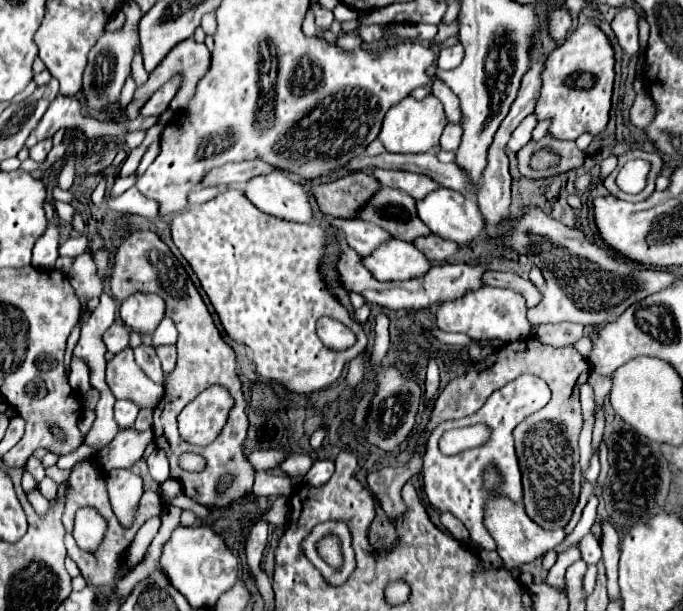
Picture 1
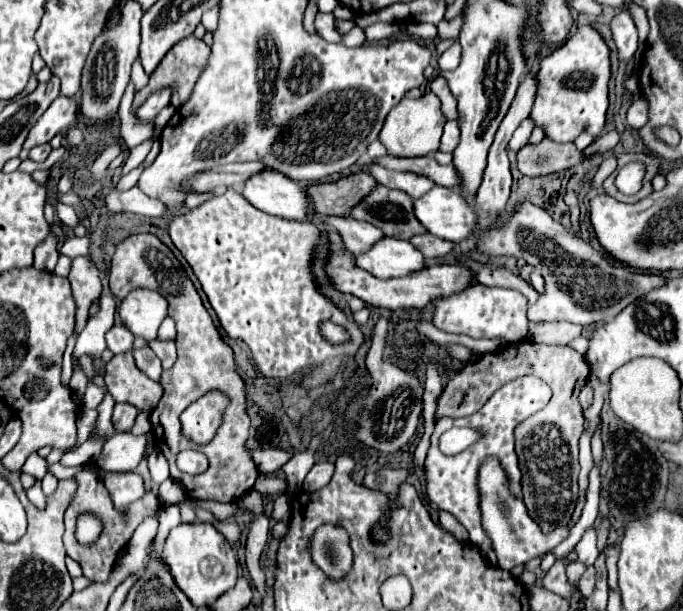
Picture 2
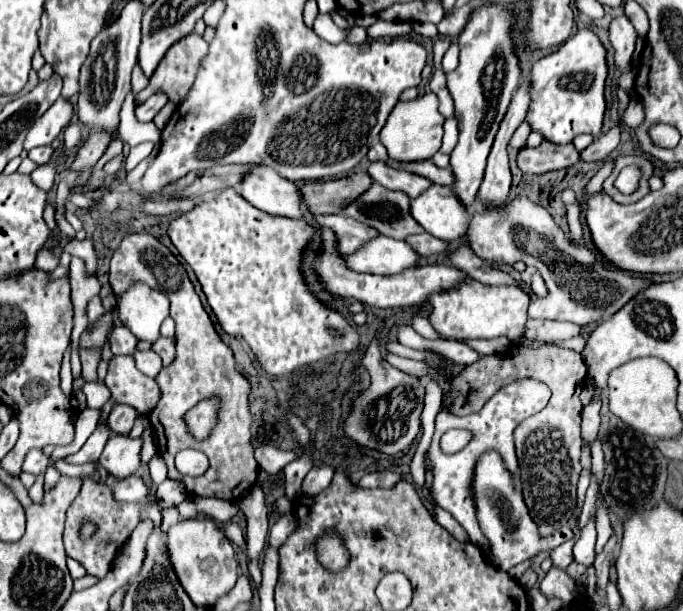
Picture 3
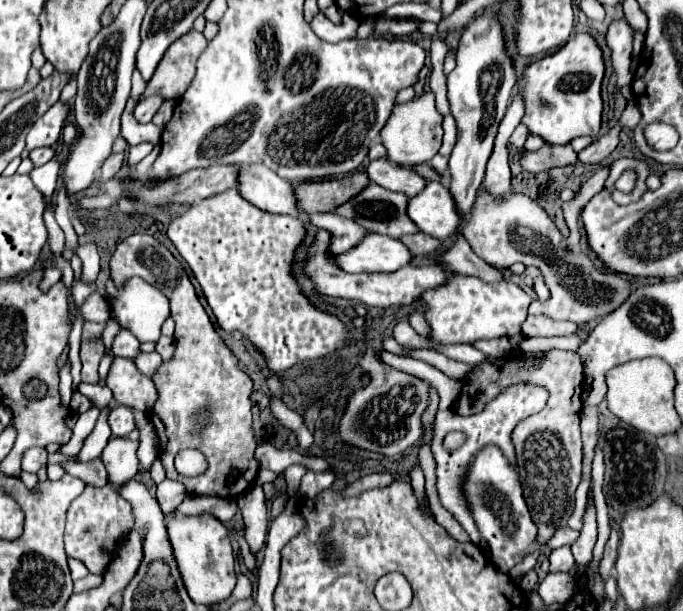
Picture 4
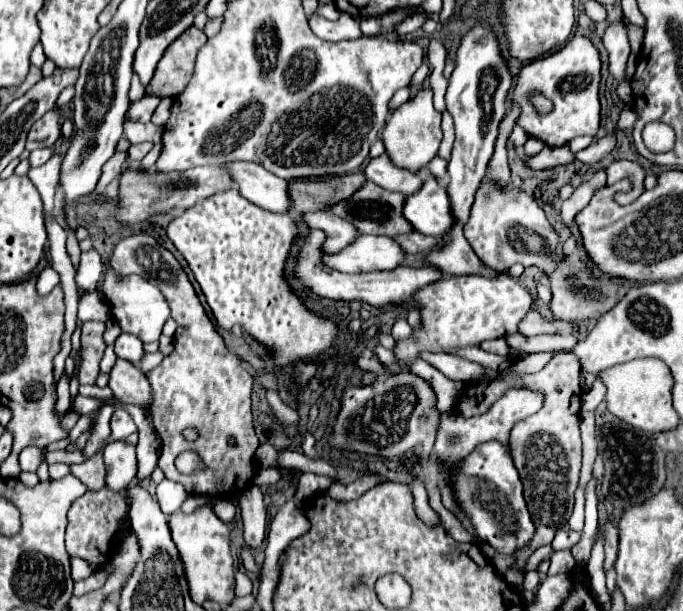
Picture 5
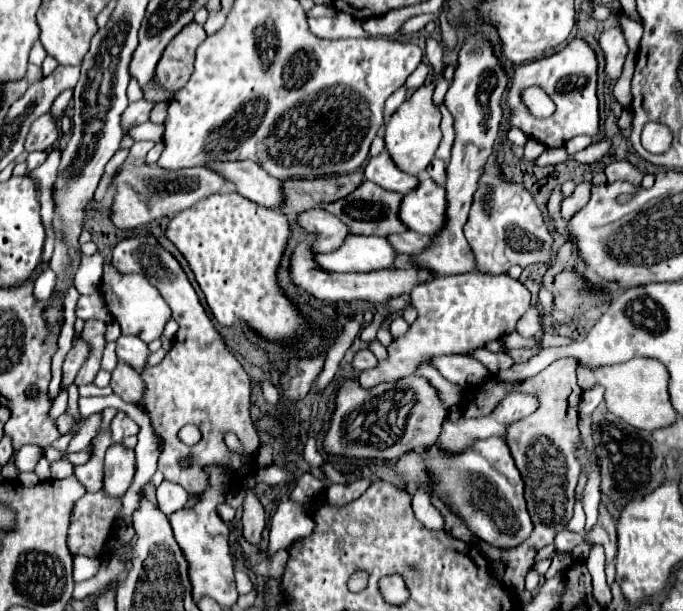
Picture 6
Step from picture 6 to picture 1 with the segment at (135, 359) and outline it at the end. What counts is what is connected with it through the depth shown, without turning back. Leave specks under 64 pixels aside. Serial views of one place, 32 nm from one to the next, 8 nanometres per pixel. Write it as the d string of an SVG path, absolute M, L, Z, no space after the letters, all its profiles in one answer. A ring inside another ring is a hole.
M112 324L104 334L102 340L108 348L108 352L118 354L120 350L124 350L128 346L128 328L124 324Z

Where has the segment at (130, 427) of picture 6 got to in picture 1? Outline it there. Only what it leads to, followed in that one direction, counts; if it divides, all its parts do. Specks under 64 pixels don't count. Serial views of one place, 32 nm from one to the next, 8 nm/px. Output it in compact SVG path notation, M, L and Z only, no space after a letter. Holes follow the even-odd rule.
M116 400L114 404L114 418L120 428L130 428L138 416L138 406L132 400Z

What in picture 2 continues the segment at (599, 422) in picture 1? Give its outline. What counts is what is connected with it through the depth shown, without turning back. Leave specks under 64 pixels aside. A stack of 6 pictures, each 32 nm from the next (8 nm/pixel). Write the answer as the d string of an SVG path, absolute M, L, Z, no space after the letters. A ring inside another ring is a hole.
M598 424L598 427L591 439L591 450L592 450L593 460L599 466L601 465L602 455L603 455L603 442L601 439L601 428L602 428L602 424Z

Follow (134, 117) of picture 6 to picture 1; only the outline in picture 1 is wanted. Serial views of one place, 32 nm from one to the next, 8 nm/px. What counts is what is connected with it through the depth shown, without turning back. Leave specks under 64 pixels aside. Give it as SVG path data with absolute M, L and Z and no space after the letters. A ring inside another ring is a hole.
M180 76L170 78L158 92L154 92L154 96L152 96L152 98L144 104L144 108L140 110L140 114L142 114L142 116L158 116L158 114L162 114L162 112L168 108L170 100L176 96L176 92L178 92L178 88L180 88L180 82L182 82Z

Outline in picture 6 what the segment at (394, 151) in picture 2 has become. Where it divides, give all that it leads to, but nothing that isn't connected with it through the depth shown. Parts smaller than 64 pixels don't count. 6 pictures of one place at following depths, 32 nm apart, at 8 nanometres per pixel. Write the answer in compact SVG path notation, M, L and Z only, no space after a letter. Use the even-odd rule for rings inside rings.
M426 84L420 86L386 122L386 132L384 132L384 142L386 142L386 150L390 154L390 158L394 160L394 164L408 172L408 174L420 174L434 158L434 152L442 140L442 132L440 132L440 112L436 110L434 102L432 102L432 92L434 92L434 84Z

